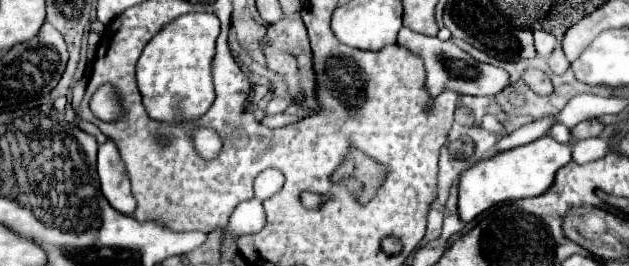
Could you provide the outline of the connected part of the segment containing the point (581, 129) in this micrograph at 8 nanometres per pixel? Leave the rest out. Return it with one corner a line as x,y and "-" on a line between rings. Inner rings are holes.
584,120
580,124
576,124
572,128
572,138
574,140
582,140
582,138
594,138
594,136
600,136
604,130
604,124
598,122
598,120

